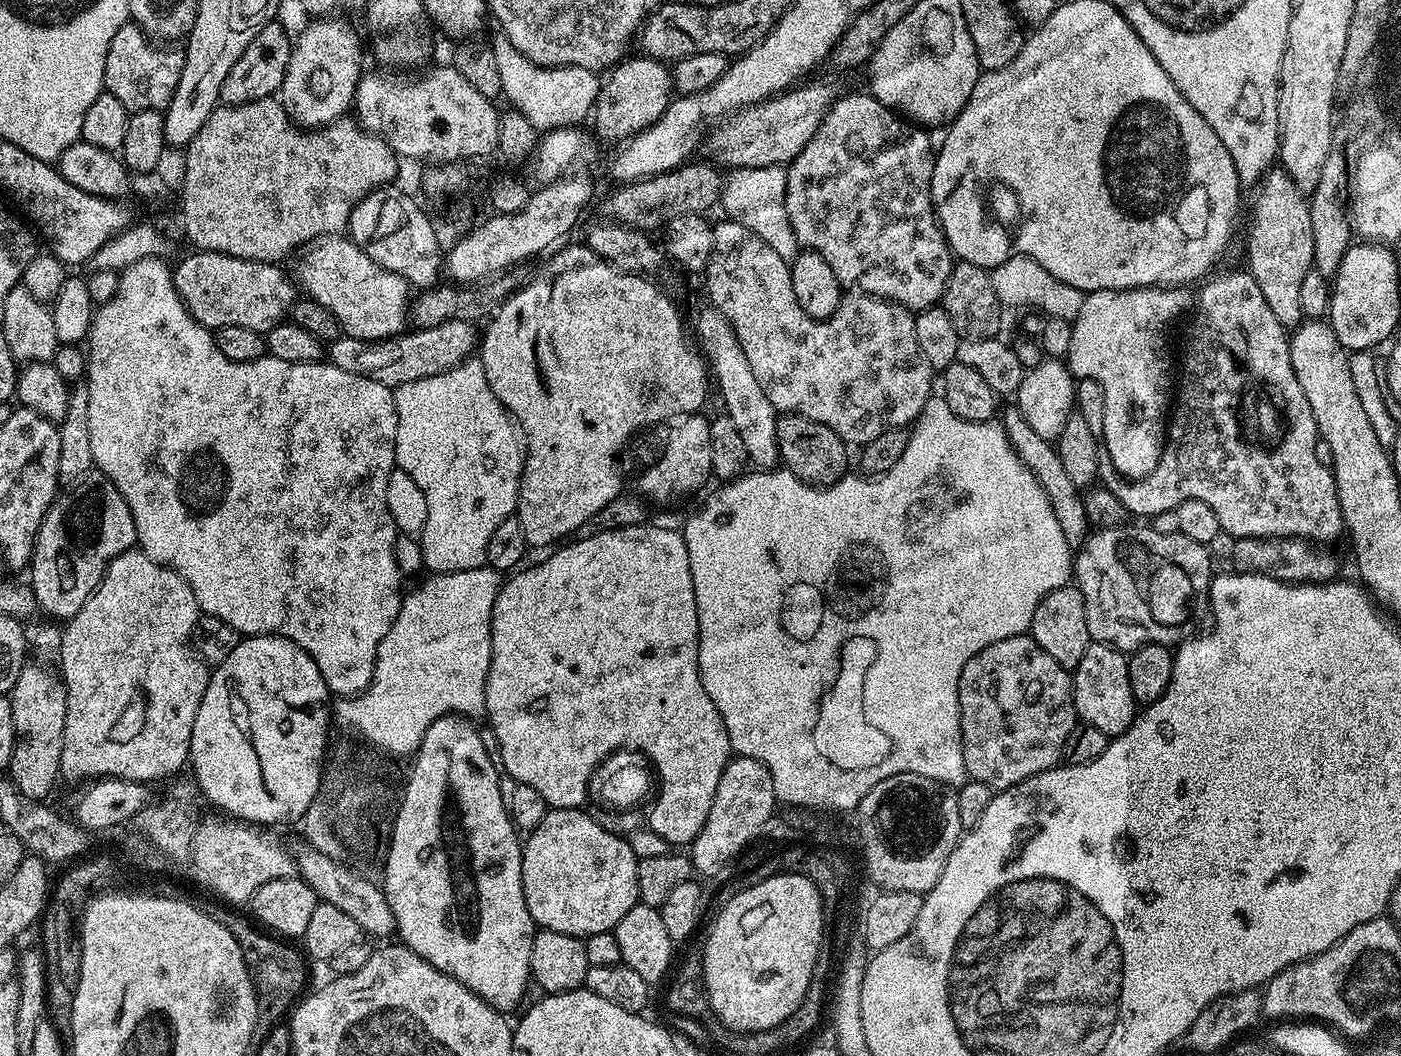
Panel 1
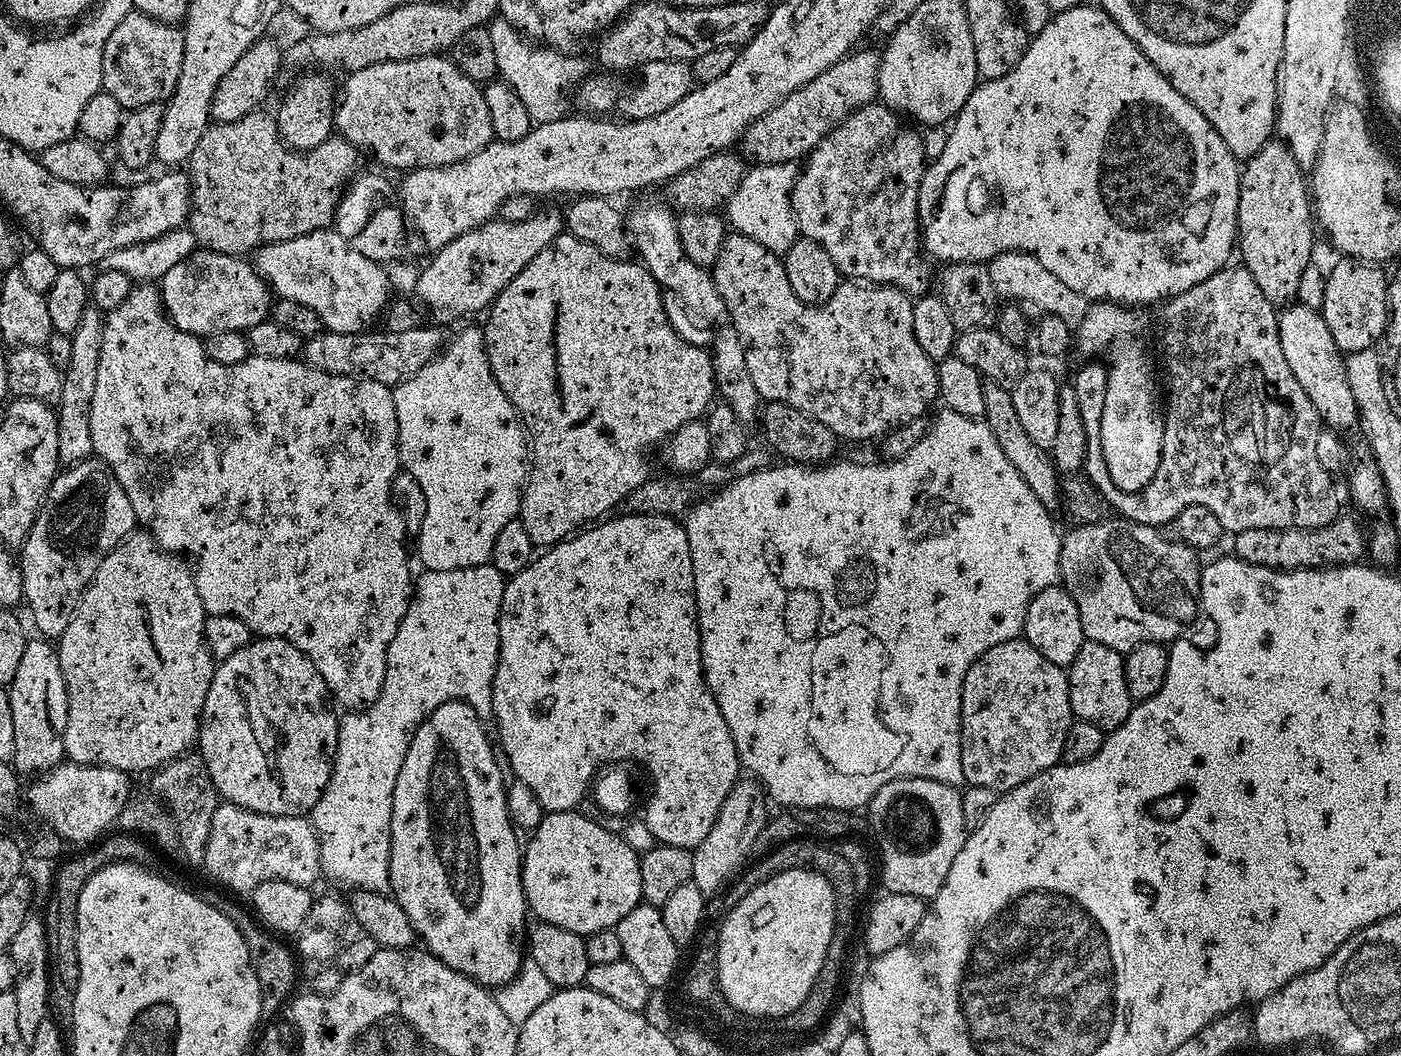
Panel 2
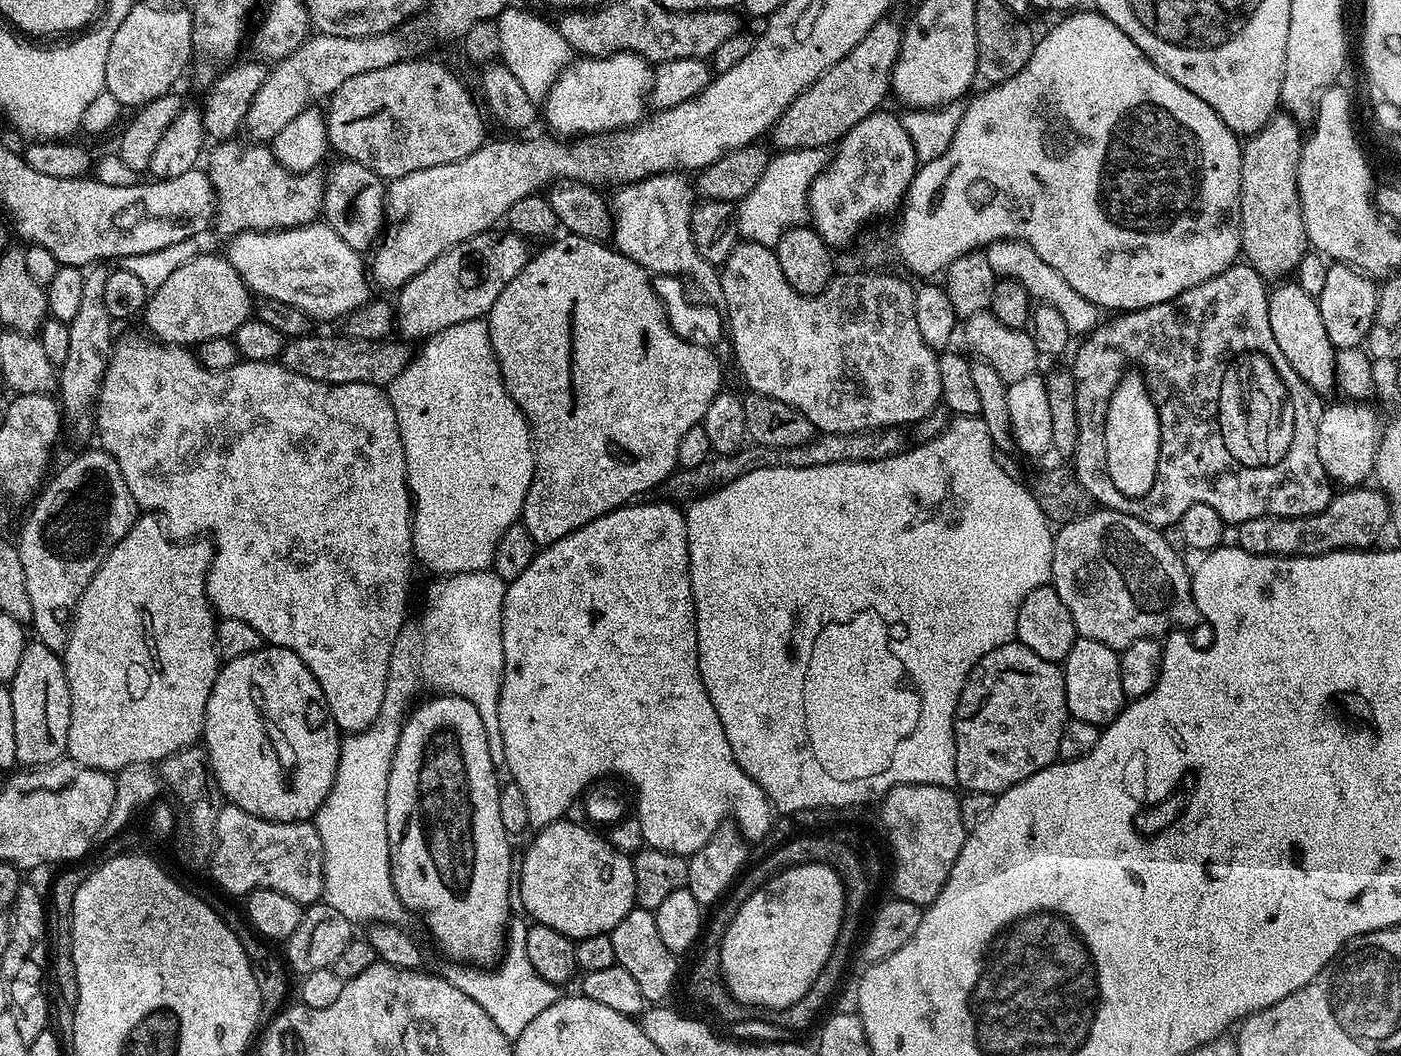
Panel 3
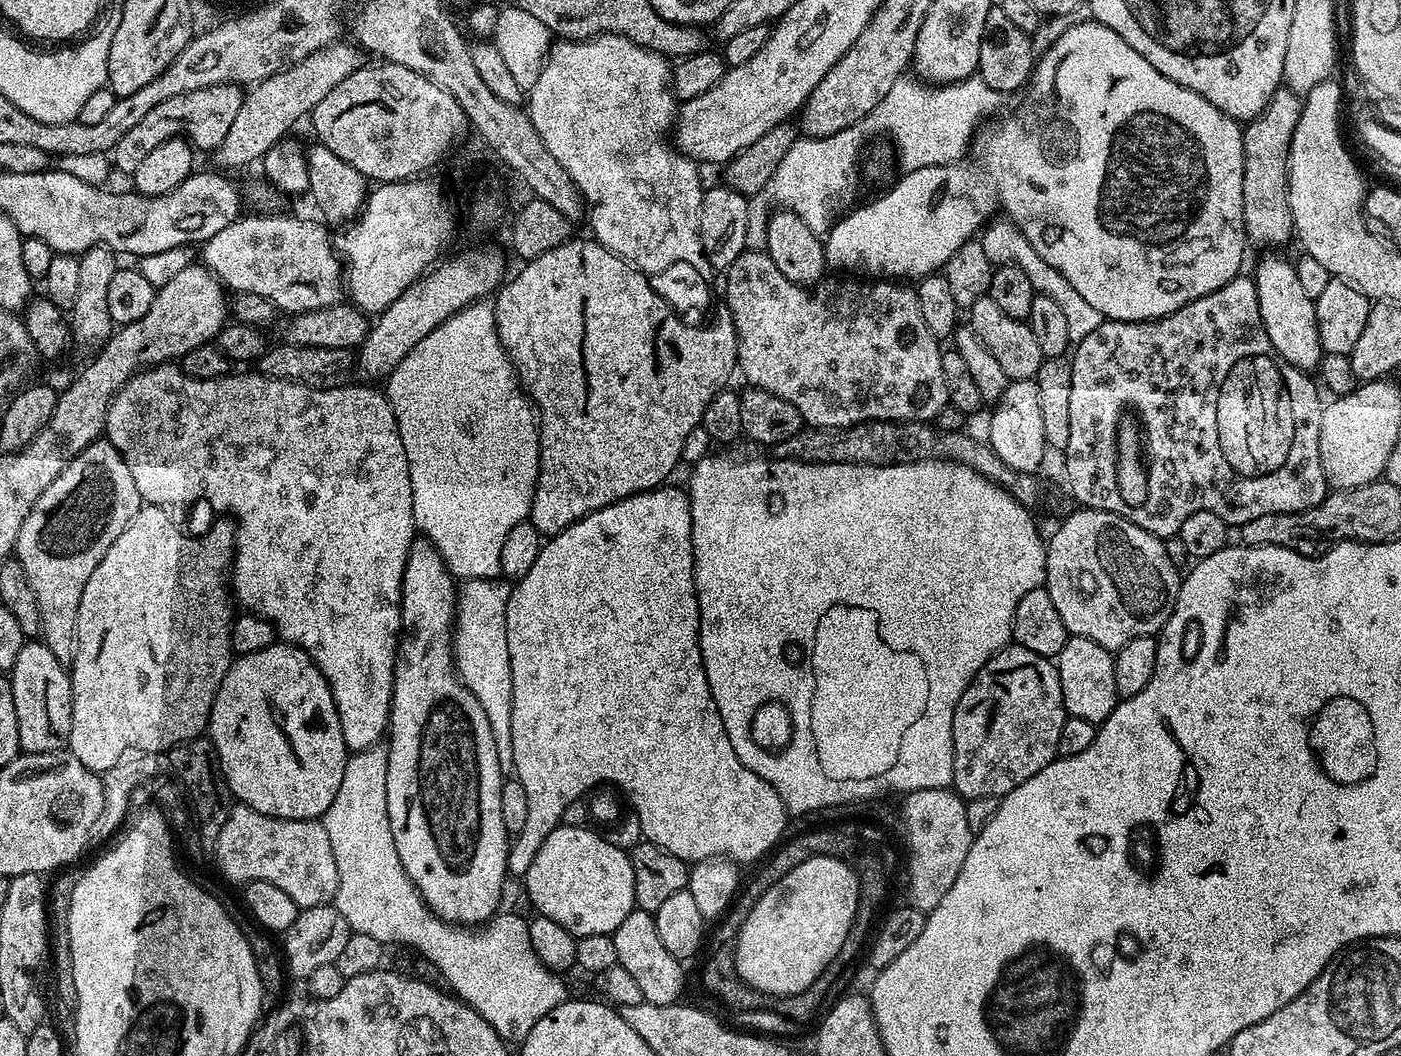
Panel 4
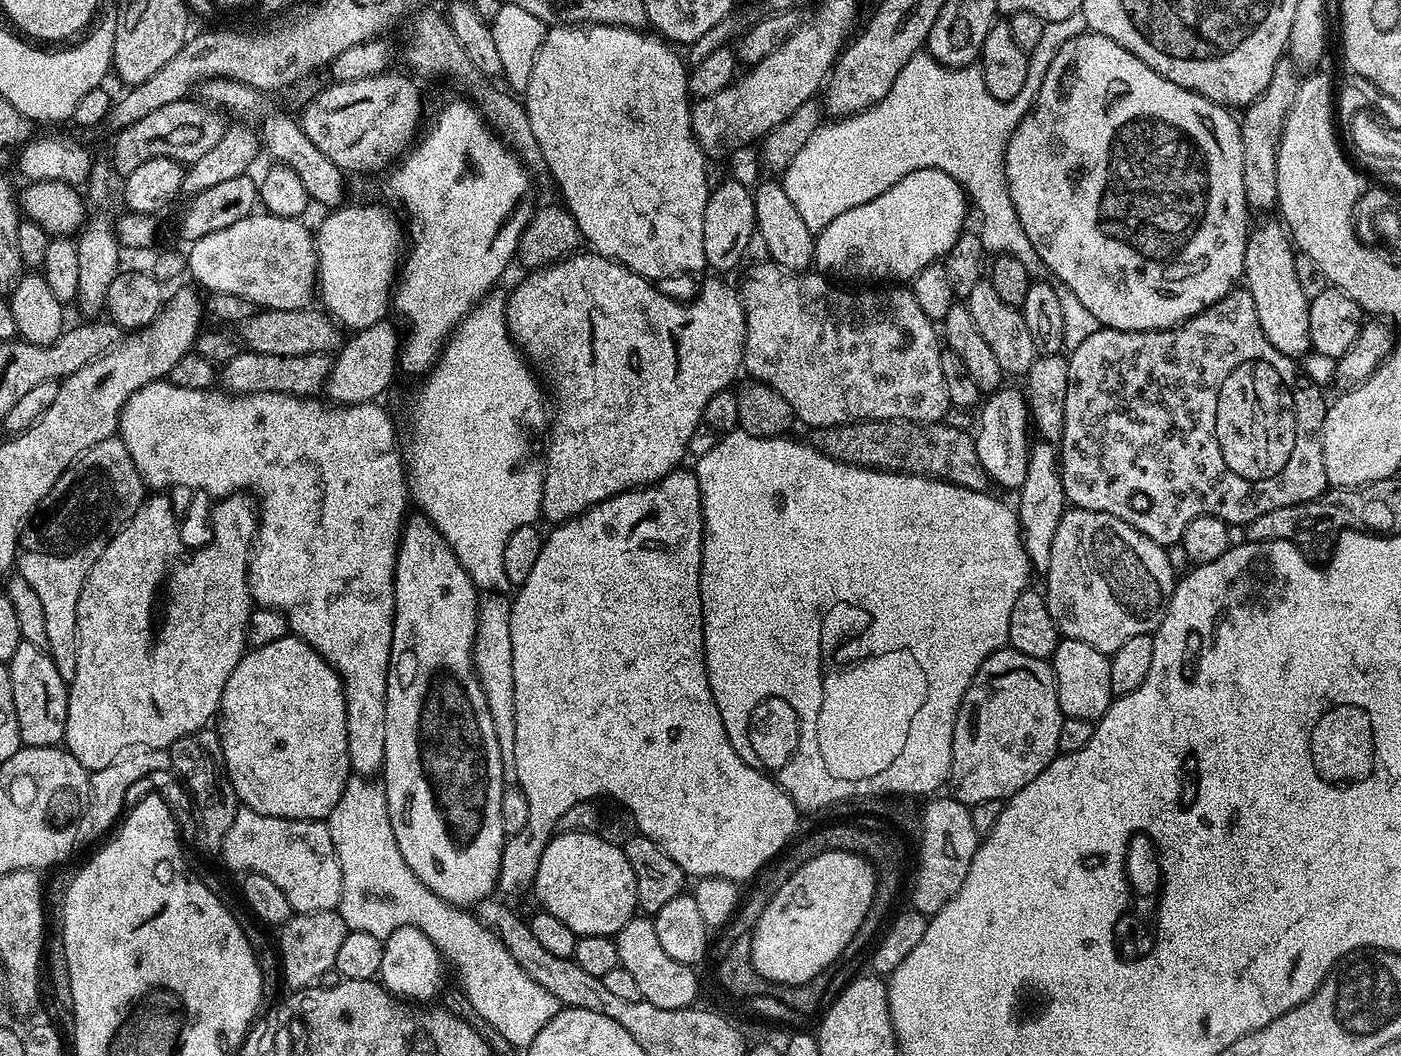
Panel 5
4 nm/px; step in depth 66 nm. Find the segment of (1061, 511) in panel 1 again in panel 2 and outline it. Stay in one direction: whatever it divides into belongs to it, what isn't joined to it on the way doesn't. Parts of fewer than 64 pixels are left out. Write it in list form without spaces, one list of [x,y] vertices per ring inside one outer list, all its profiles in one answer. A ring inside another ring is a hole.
[[[988,382],[985,383],[982,394],[986,405],[982,419],[990,426],[990,434],[994,434],[994,438],[998,438],[998,446],[1002,449],[1002,454],[1006,454],[1008,464],[1014,466],[1014,470],[1018,470],[1018,474],[1022,474],[1022,478],[1026,478],[1030,490],[1034,490],[1034,494],[1040,499],[1042,506],[1046,506],[1050,510],[1059,509],[1061,507],[1061,477],[1056,471],[1056,463],[1042,446],[1038,446],[1038,442],[1034,442],[1030,438],[1030,434],[1026,434],[1026,430],[1022,427],[1022,421],[1018,418],[1018,410],[1014,410],[1014,398],[1011,391],[1003,384]]]

